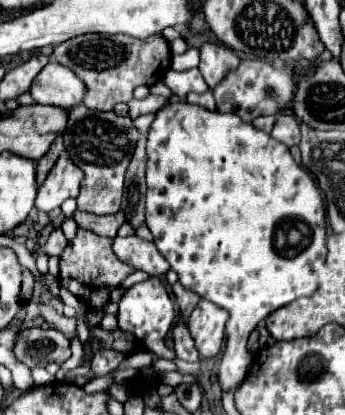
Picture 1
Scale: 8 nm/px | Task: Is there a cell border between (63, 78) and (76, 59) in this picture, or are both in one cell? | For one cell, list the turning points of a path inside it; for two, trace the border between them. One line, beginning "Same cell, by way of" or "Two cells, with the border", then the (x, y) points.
Two cells, with the border (51, 60), (57, 61), (60, 65), (71, 69), (76, 74), (76, 77), (84, 82), (85, 93), (81, 104)

